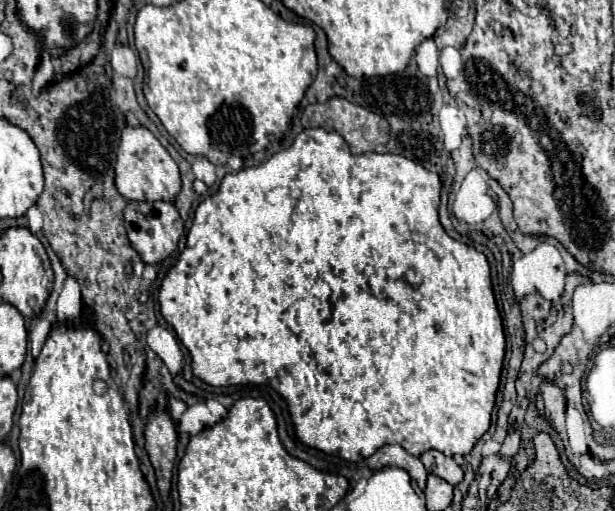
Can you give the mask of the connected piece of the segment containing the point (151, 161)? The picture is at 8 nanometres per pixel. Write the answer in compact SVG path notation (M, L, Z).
M126 126L122 130L116 162L116 188L126 200L144 200L144 202L156 202L156 200L174 202L182 188L178 164L172 160L168 150L158 142L158 138L144 126L138 128Z

